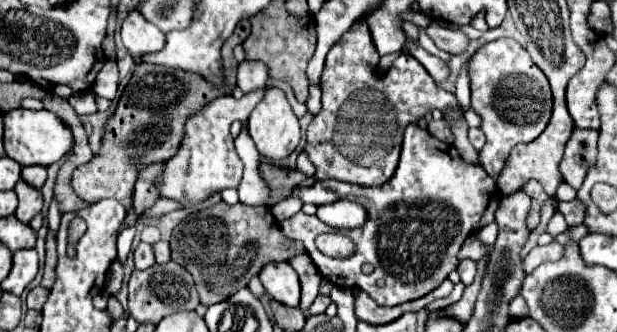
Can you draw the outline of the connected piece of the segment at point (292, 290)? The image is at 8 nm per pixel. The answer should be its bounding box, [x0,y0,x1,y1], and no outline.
[260,262,300,308]

